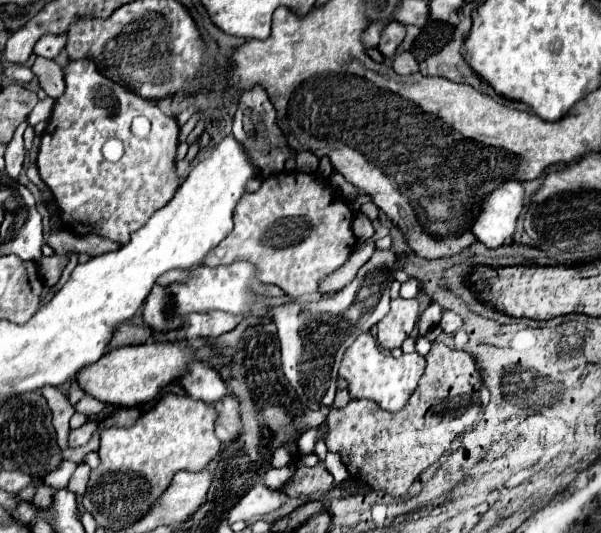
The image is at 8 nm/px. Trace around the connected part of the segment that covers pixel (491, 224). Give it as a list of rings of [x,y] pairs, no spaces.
[[[506,181],[496,193],[490,193],[482,203],[482,213],[472,225],[472,233],[486,247],[506,245],[514,233],[516,223],[528,205],[524,187],[518,181]]]

